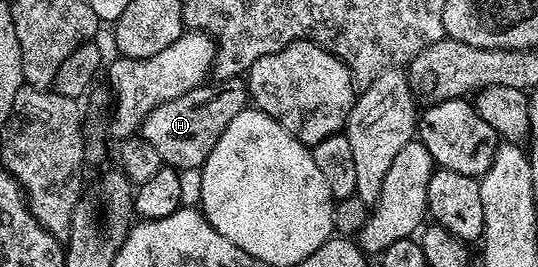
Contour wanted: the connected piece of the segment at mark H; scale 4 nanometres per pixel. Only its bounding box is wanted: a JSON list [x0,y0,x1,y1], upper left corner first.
[141,78,249,173]

